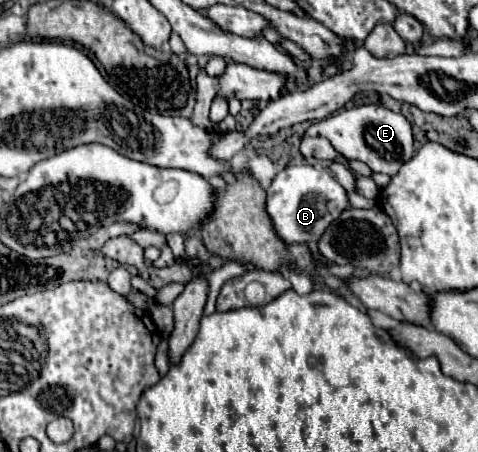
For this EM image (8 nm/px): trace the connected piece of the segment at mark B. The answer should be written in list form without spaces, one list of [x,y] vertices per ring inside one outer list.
[[[289,165],[273,179],[267,189],[267,213],[273,219],[277,235],[285,243],[319,241],[323,231],[347,209],[347,193],[327,169],[315,169],[311,165]]]

